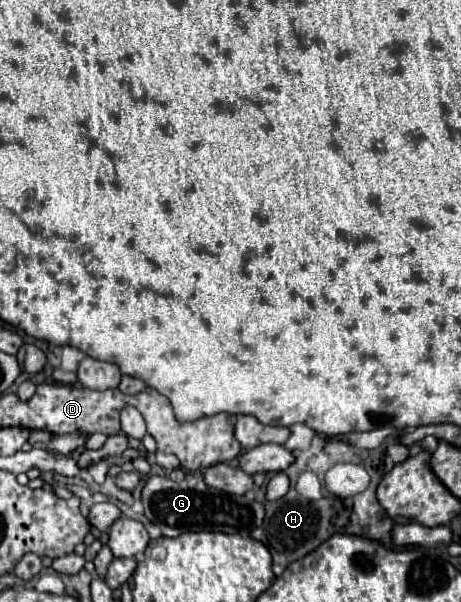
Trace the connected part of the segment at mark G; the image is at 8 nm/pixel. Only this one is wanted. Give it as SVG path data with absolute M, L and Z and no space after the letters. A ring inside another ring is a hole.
M187 473L181 483L175 483L163 475L149 475L143 487L143 505L147 519L155 523L165 537L177 537L187 531L221 531L249 537L251 531L259 527L265 517L265 509L261 503L217 491L205 485L199 473Z

